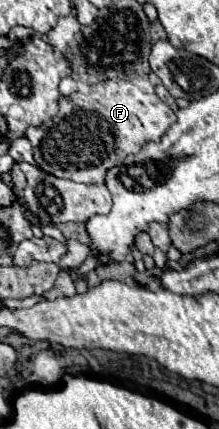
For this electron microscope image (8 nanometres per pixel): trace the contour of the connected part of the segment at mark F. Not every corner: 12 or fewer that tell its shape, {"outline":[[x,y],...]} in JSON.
{"outline":[[131,81],[63,97],[27,139],[43,171],[105,183],[175,113]]}

